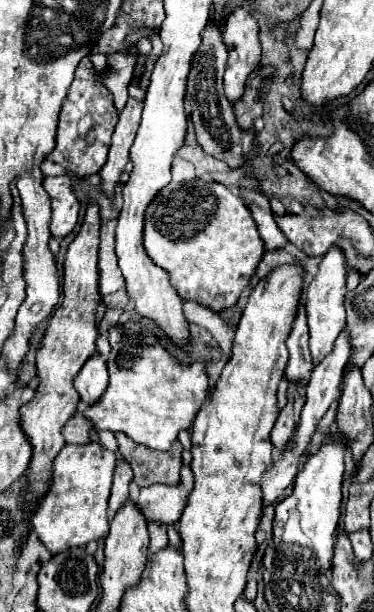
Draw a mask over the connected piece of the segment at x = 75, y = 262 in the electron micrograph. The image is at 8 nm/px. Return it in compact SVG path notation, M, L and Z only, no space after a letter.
M90 203L86 209L84 223L80 227L80 233L70 243L66 261L64 261L64 301L56 307L42 345L36 353L36 375L38 375L38 389L32 401L24 403L20 407L20 427L24 435L28 437L28 443L32 445L32 461L26 471L28 483L22 487L22 493L18 495L20 511L24 515L24 531L22 537L28 535L28 521L36 509L36 505L42 501L42 497L48 493L52 485L52 465L58 455L58 451L64 447L62 427L66 421L76 413L80 397L76 395L76 389L72 387L74 375L80 371L80 367L86 363L86 359L96 351L96 309L100 305L100 291L98 291L98 273L96 273L96 255L98 255L98 243L100 243L100 215L98 205Z

